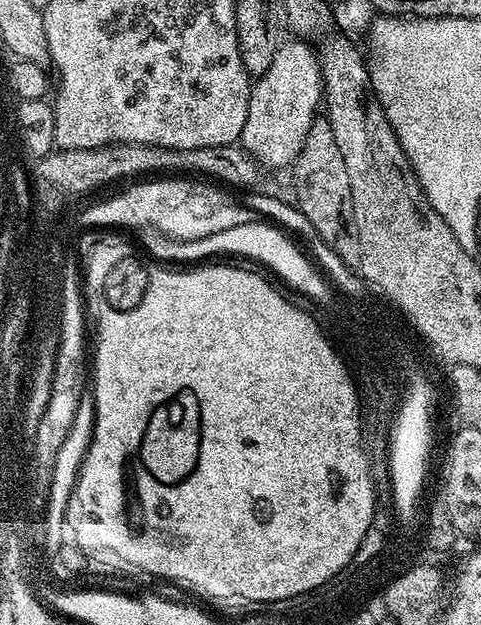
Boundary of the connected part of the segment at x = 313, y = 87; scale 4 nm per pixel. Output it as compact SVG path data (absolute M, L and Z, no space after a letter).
M283 41L278 47L268 72L257 75L250 87L248 120L240 146L255 159L259 167L271 166L279 172L284 164L292 164L304 148L304 140L320 114L324 102L322 64L309 41Z

